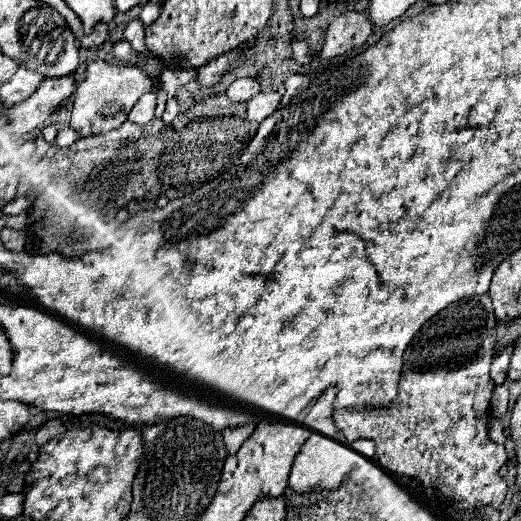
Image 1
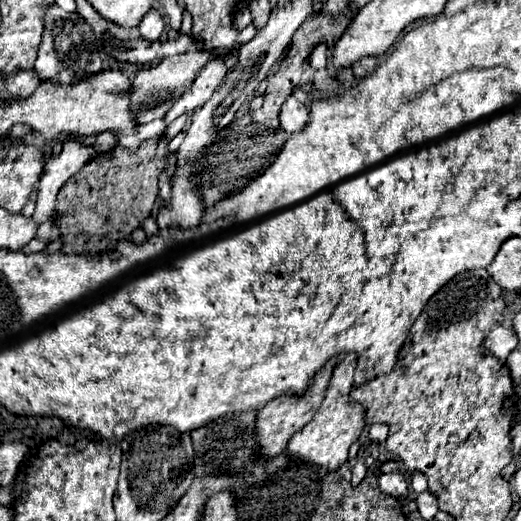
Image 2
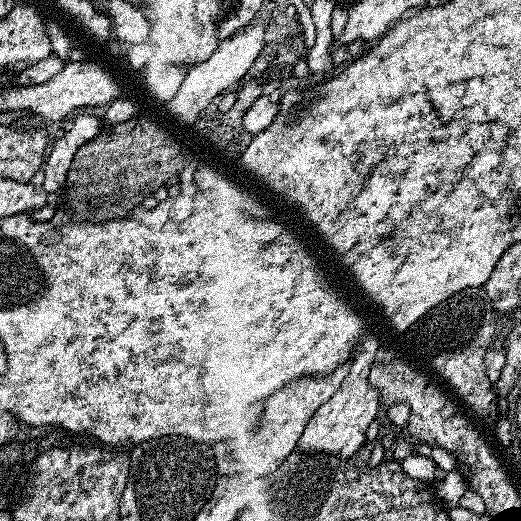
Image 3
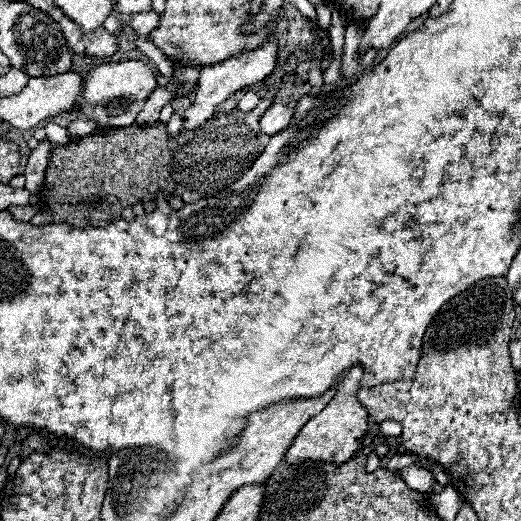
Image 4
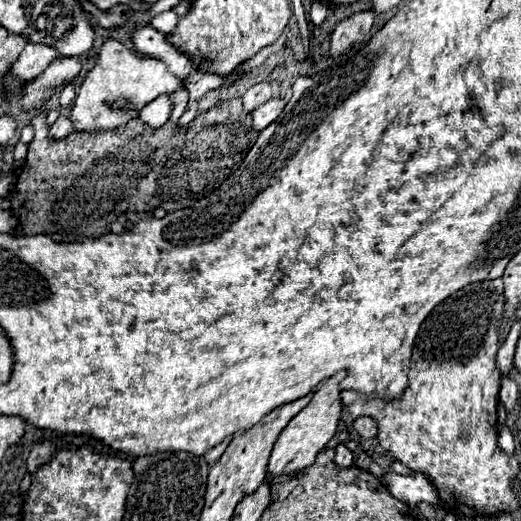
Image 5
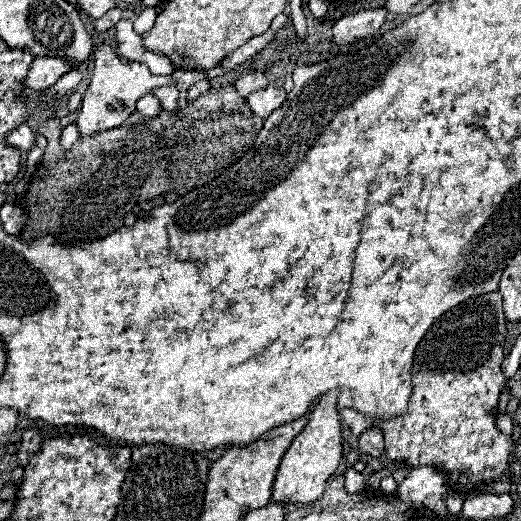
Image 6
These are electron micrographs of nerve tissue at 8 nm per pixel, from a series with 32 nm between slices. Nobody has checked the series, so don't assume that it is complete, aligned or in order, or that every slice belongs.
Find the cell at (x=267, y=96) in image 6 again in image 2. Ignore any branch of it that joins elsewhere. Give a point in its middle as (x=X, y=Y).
(x=293, y=116)

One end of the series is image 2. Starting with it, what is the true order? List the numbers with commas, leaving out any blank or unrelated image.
2, 3, 4, 1, 5, 6

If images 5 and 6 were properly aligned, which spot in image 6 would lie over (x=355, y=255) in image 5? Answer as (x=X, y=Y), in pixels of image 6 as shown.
(x=360, y=258)

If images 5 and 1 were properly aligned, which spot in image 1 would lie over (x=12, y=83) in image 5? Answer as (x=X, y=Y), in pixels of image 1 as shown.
(x=6, y=105)

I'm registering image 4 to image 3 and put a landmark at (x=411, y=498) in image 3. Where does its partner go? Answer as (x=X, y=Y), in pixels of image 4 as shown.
(x=409, y=506)

